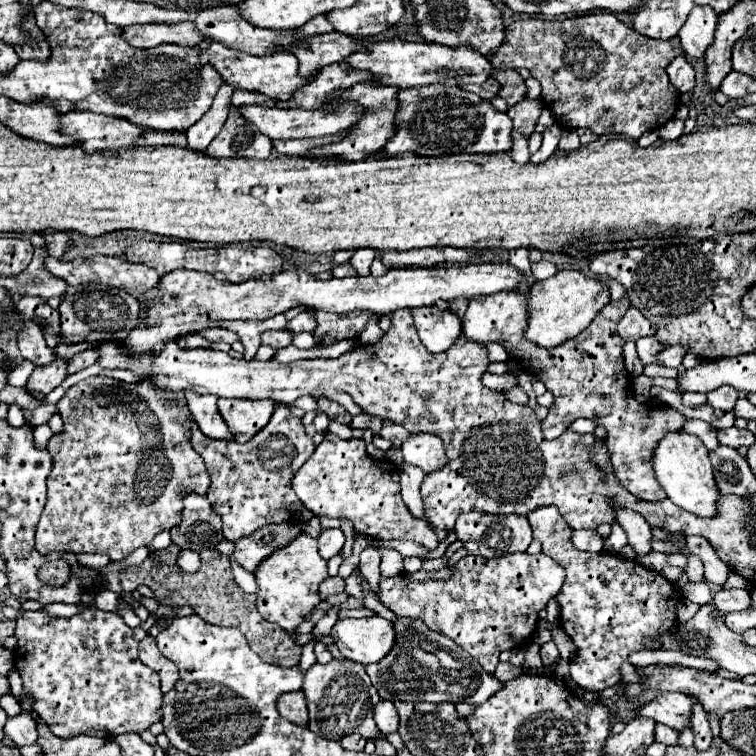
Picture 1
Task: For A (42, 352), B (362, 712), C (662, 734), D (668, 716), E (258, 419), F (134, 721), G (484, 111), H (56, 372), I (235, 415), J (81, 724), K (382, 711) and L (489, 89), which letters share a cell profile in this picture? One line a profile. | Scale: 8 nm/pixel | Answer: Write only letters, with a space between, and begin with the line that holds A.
A
B
C
D
E I
F J
G
H
K
L

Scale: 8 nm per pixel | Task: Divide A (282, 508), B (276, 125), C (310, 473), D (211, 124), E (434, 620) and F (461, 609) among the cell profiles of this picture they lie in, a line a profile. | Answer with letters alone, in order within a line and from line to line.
A
B
C
D
E F

